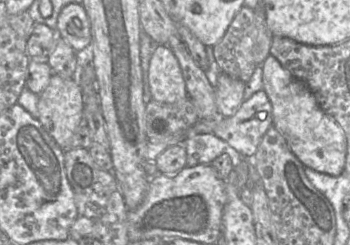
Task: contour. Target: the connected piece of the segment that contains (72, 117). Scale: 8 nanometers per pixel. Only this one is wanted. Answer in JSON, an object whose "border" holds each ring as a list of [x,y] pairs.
{"border":[[[53,74],[48,86],[38,97],[38,120],[54,139],[54,141],[63,149],[71,149],[70,143],[77,129],[84,124],[84,106],[82,98],[82,89],[75,78],[63,78]]]}

